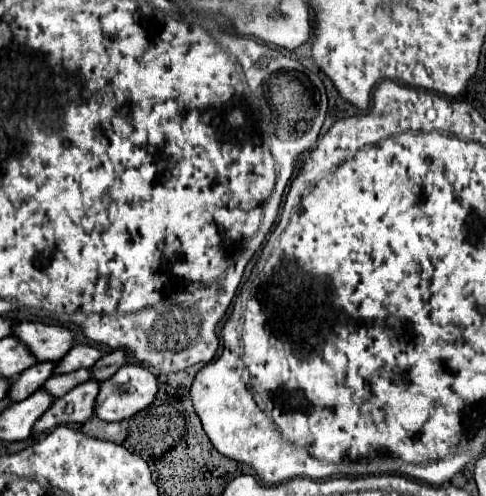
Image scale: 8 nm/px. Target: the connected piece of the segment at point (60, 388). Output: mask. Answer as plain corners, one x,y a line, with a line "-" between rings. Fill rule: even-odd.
79,369
79,371
73,371
73,373
67,373
67,375
51,375
49,381
45,381
45,385
41,387
43,391
47,391
49,395
53,397
63,397
67,391
71,391
77,383
85,383
89,381
91,375
89,375
89,369

